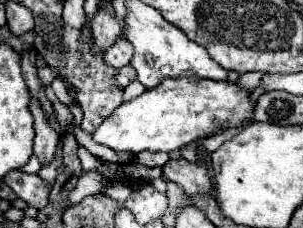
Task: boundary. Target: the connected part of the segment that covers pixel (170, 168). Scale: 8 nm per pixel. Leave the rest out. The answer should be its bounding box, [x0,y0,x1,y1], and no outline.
[163,158,213,211]

